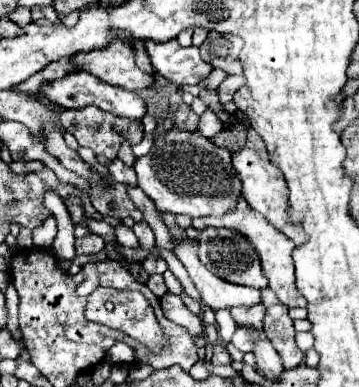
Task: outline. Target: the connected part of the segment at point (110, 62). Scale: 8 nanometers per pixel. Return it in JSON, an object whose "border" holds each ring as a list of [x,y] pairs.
{"border":[[[112,42],[112,46],[104,46],[90,52],[80,52],[72,56],[72,66],[76,70],[90,72],[100,82],[110,86],[120,86],[126,90],[142,90],[154,82],[154,76],[142,72],[136,62],[136,50],[126,42]]]}

